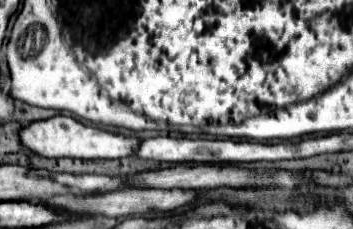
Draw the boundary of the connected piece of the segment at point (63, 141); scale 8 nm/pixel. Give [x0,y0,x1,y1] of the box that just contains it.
[19,116,139,160]

